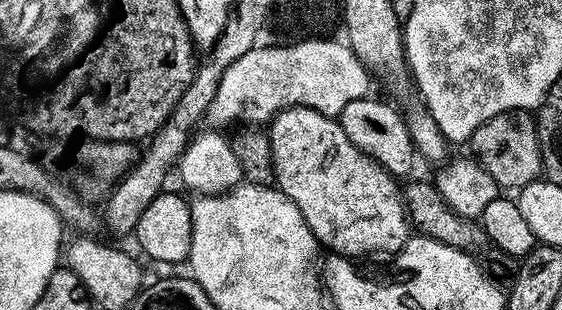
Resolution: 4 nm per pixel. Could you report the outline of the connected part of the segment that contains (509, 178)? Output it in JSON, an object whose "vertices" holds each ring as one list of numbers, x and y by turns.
{"vertices":[[511,109,486,119,482,127,475,129,470,138,471,156,475,157,496,180,497,186,504,185,508,191,519,191,523,185,541,176,540,144,536,134,536,118,527,109]]}

